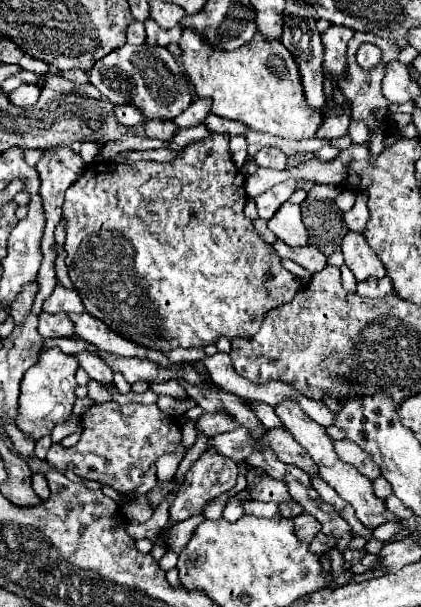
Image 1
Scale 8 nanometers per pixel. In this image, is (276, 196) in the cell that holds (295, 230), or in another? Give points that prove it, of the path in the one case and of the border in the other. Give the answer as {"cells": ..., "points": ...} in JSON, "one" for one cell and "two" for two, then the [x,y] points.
{"cells":"two","points":[[267,221],[276,214],[277,209],[282,207],[283,203],[288,201]]}

